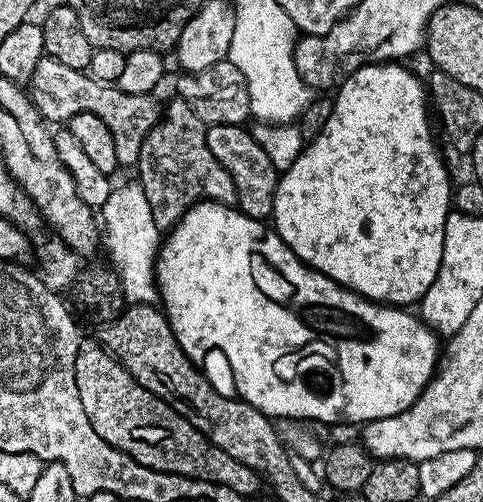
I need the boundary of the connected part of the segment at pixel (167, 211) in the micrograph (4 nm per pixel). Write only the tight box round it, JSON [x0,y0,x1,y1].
[138,98,235,230]

